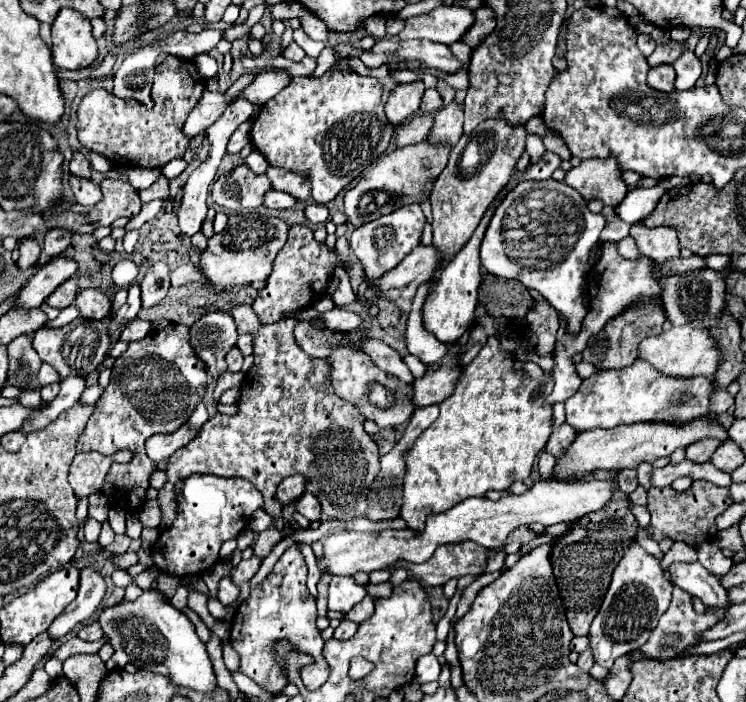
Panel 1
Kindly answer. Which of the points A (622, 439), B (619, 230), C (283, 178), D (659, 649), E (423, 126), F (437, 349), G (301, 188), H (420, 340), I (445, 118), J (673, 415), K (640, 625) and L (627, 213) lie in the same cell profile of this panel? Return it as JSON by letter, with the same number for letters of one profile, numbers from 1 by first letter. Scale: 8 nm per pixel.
{"A":1,"B":2,"C":3,"D":4,"E":5,"F":6,"G":3,"H":6,"I":7,"J":8,"K":9,"L":10}

